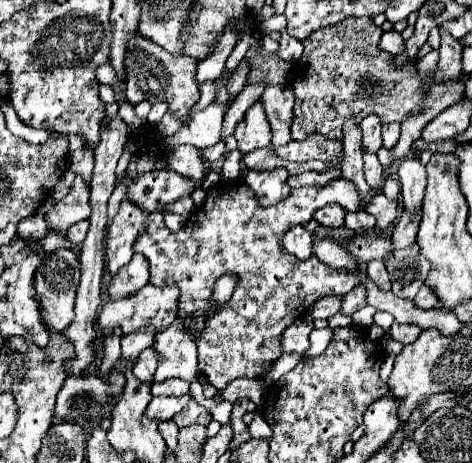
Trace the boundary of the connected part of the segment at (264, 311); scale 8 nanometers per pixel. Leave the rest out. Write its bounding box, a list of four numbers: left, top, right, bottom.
[134,179,362,391]

